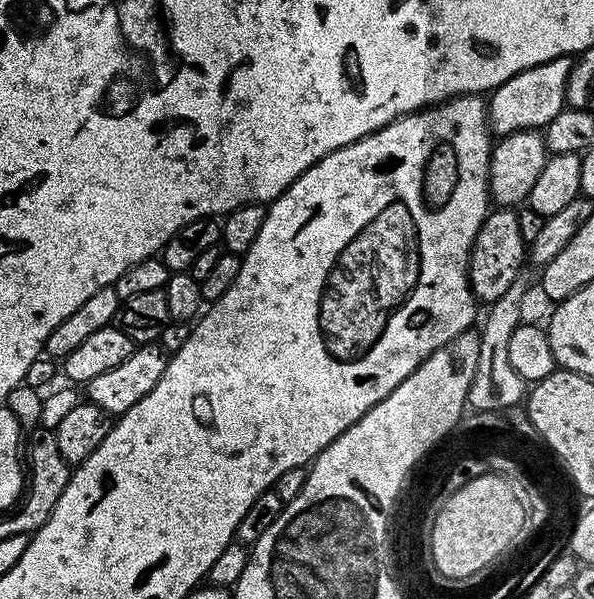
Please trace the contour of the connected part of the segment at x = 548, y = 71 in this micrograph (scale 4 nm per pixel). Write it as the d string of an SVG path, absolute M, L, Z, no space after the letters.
M572 57L556 58L547 64L527 68L498 86L487 98L490 131L494 135L504 136L520 130L544 128L551 120L555 120L555 116L559 116L559 112L567 106L565 89L573 63Z

